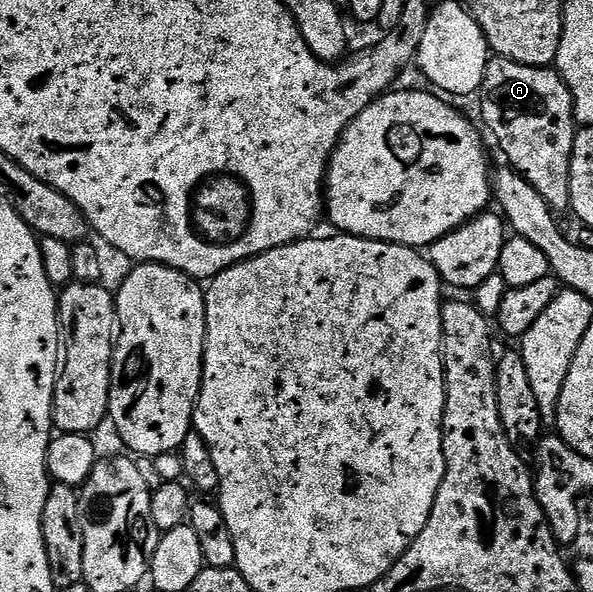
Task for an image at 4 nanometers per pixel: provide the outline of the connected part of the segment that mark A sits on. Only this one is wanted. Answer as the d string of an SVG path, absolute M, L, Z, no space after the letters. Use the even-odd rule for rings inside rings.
M495 55L488 60L485 67L485 79L482 89L477 94L477 100L479 113L487 124L486 132L495 136L500 151L507 156L506 164L517 170L530 185L537 187L541 199L545 199L552 211L559 215L563 212L566 214L571 207L569 179L577 122L575 102L571 99L569 87L563 82L563 76L551 67L526 65Z

